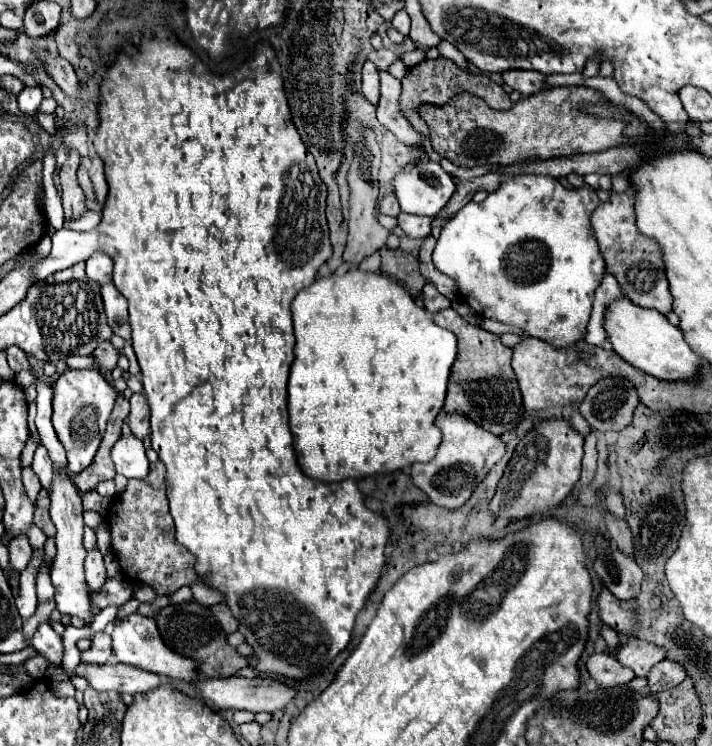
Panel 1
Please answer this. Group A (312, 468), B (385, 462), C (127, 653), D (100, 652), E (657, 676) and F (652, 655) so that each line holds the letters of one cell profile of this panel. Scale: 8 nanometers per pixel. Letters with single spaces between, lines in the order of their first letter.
A B
C
D
E
F

